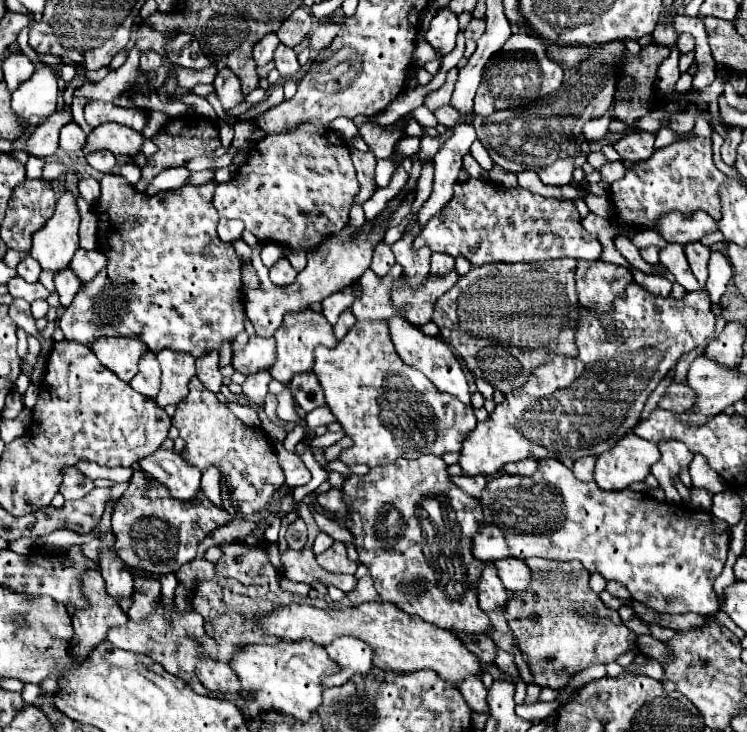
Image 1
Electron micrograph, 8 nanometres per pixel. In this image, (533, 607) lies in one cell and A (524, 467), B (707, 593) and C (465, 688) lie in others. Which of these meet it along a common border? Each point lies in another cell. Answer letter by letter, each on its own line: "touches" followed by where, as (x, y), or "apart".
A: apart
B: touches (562, 560)
C: apart

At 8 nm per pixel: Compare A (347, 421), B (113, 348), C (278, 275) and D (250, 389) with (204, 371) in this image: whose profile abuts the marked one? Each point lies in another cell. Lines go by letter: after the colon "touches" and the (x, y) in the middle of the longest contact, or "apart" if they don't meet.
A: apart
B: apart
C: apart
D: apart

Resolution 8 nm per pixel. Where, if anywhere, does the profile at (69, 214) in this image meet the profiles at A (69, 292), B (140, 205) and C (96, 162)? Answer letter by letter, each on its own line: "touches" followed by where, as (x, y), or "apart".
A: touches (62, 269)
B: apart
C: apart

